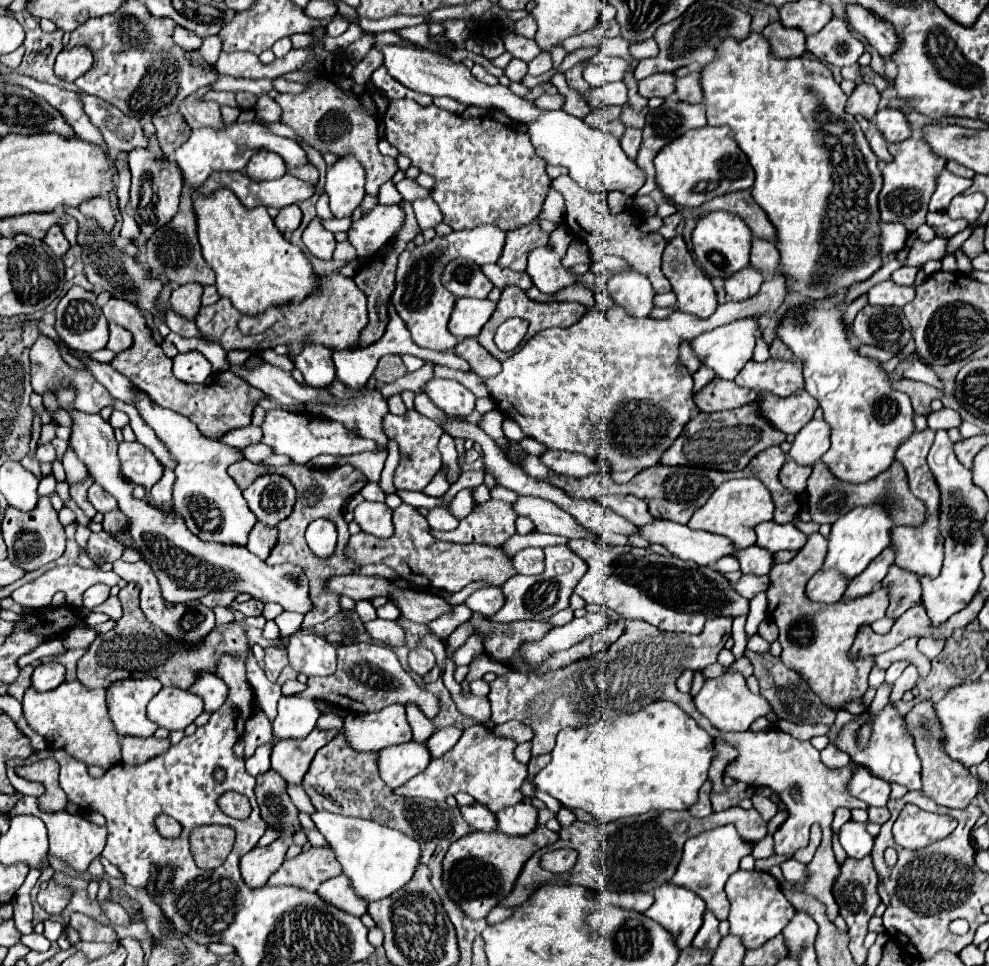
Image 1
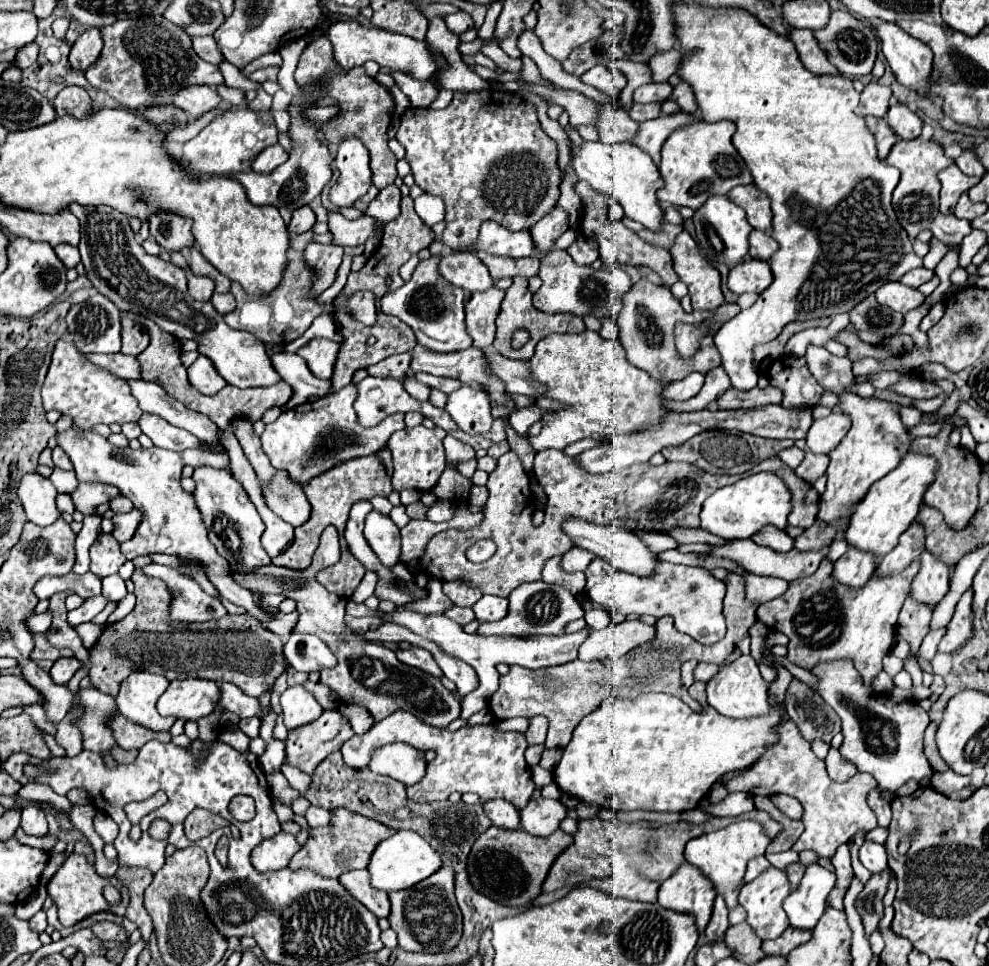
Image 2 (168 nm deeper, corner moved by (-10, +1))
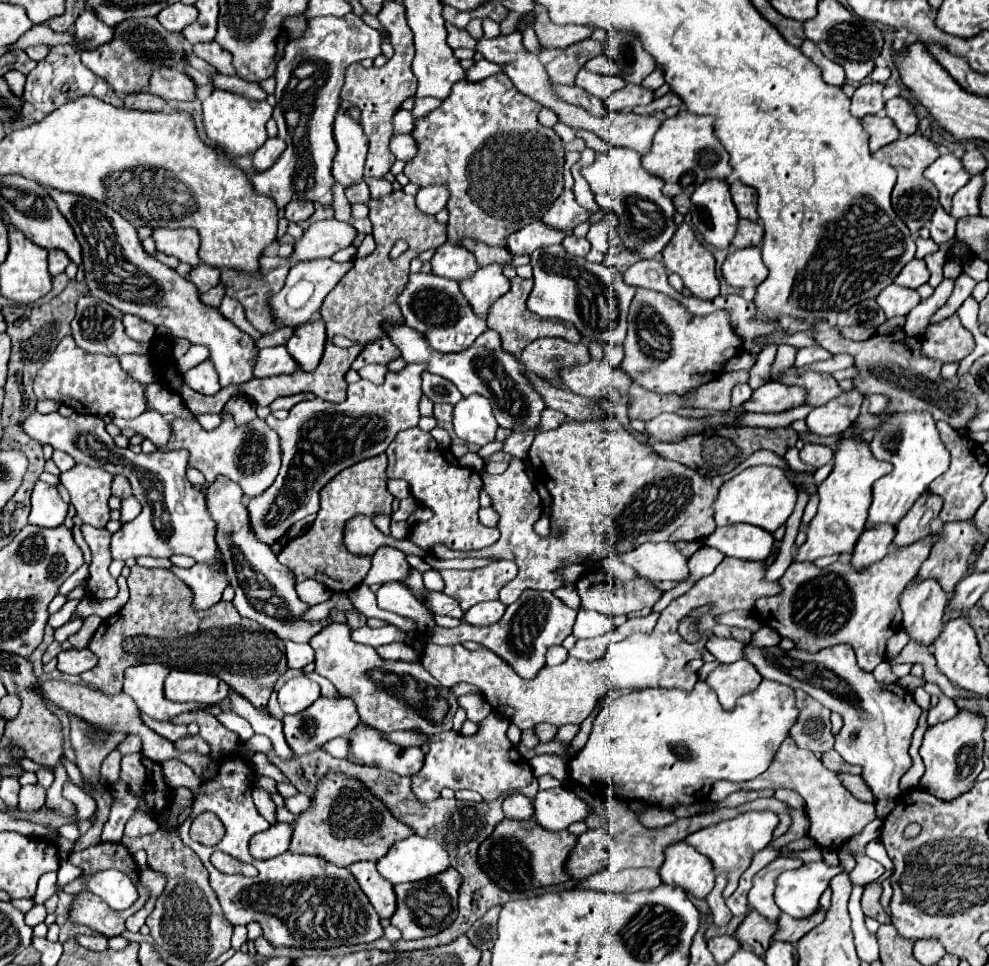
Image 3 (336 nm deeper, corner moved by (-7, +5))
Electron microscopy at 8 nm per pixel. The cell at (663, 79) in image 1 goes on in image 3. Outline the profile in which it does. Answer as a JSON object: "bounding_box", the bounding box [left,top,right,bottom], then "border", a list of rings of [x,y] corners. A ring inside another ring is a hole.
{"bounding_box":[604,83,654,113],"border":[[[628,83],[624,89],[616,91],[612,97],[608,97],[604,101],[606,109],[610,113],[620,113],[624,107],[636,107],[636,105],[648,105],[654,99],[654,93],[640,87],[640,85],[632,85]]]}

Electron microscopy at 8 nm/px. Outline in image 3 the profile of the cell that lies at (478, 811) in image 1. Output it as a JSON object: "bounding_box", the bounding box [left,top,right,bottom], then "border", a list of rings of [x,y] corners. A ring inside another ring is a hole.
{"bounding_box":[504,793,532,821],"border":[[[512,793],[504,799],[504,815],[508,819],[518,819],[518,821],[524,821],[524,819],[530,819],[532,817],[532,799],[528,799],[526,795],[522,793]]]}

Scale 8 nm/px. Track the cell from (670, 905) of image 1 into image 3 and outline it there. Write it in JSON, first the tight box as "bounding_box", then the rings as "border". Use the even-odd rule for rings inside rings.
{"bounding_box":[660,841,714,899],"border":[[[686,841],[672,843],[660,867],[660,877],[668,885],[682,887],[694,899],[704,899],[714,887],[714,867],[710,859],[690,847]]]}

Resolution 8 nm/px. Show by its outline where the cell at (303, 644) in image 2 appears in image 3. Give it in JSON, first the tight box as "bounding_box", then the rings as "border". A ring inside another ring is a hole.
{"bounding_box":[286,641,314,669],"border":[[[286,641],[286,657],[290,669],[304,669],[314,661],[314,649],[308,643],[292,643]]]}

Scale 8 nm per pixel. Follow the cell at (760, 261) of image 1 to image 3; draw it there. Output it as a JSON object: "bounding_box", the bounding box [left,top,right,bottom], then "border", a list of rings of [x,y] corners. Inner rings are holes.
{"bounding_box":[730,219,764,249],"border":[[[740,219],[736,235],[734,235],[734,239],[732,239],[730,245],[734,249],[756,247],[756,245],[762,243],[762,237],[764,237],[764,231],[762,231],[760,223],[754,223],[754,221],[748,221],[748,219]]]}

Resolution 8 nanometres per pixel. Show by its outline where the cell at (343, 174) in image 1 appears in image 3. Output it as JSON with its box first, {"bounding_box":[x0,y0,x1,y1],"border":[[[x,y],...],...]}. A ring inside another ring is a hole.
{"bounding_box":[332,107,368,187],"border":[[[342,107],[338,109],[338,115],[334,119],[334,141],[338,145],[338,153],[334,157],[334,169],[332,169],[334,179],[342,187],[362,181],[368,139],[360,123],[354,121]]]}

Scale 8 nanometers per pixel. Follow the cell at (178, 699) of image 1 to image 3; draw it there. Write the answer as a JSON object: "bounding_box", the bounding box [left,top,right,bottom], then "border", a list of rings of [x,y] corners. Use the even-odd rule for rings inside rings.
{"bounding_box":[164,671,230,705],"border":[[[170,671],[164,683],[164,693],[170,701],[198,701],[218,705],[228,697],[230,687],[214,675],[194,671]]]}

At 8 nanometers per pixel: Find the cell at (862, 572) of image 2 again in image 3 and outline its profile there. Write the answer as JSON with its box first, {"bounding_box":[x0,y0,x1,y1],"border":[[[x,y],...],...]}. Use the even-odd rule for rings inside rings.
{"bounding_box":[852,527,896,569],"border":[[[872,527],[872,531],[864,531],[856,543],[852,553],[852,565],[856,569],[864,569],[876,561],[880,561],[896,535],[896,527]]]}

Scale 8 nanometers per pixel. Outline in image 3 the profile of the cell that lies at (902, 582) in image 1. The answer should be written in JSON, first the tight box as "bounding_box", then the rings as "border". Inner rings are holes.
{"bounding_box":[890,639,966,699],"border":[[[910,639],[910,643],[896,655],[896,659],[890,659],[890,665],[898,665],[898,663],[920,663],[924,667],[924,679],[932,681],[940,687],[940,691],[948,697],[948,699],[958,699],[958,697],[966,697],[964,691],[956,689],[938,669],[936,669],[936,659],[930,653],[928,647],[918,645]]]}

